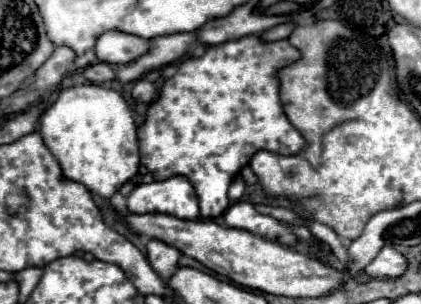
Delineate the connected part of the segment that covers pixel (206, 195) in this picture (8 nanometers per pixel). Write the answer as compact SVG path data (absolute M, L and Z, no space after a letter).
M256 35L212 45L202 57L186 57L178 65L176 75L162 85L158 99L148 105L144 125L138 127L142 165L152 173L156 181L164 181L174 175L186 177L198 193L200 217L220 217L226 211L226 193L230 181L240 173L244 165L248 165L256 151L268 149L280 155L294 155L304 147L302 135L290 125L282 111L276 79L276 71L284 65L294 63L296 59L300 59L300 53L288 41L264 43Z

